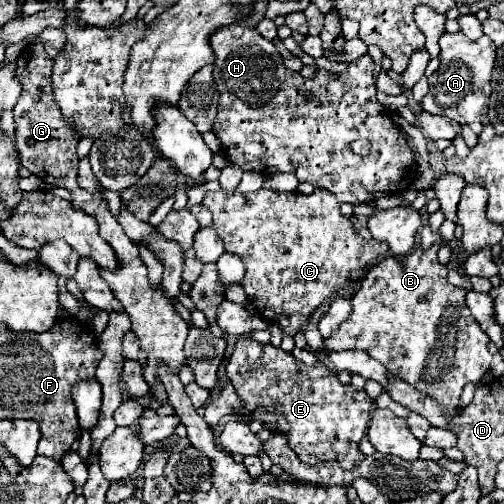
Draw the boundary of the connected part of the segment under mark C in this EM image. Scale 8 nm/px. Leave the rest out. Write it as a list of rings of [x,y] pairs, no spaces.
[[[264,187],[258,189],[258,191],[254,191],[254,193],[224,193],[224,191],[212,193],[212,191],[208,191],[206,197],[204,197],[204,201],[202,201],[202,205],[206,205],[206,207],[212,211],[212,215],[214,215],[214,229],[216,229],[218,237],[224,241],[224,249],[226,249],[228,253],[240,255],[242,261],[244,261],[244,265],[246,265],[246,275],[244,275],[244,279],[242,279],[242,287],[244,287],[244,291],[246,291],[246,295],[248,295],[248,301],[252,303],[252,307],[254,307],[264,319],[268,319],[268,321],[272,321],[272,323],[278,323],[278,325],[282,327],[282,331],[288,333],[288,335],[294,335],[294,333],[300,331],[300,329],[304,331],[304,329],[306,329],[308,315],[310,315],[322,301],[326,301],[332,291],[344,289],[344,295],[342,295],[342,297],[348,297],[348,293],[346,293],[346,281],[348,281],[348,279],[350,279],[350,281],[362,279],[362,277],[366,275],[366,271],[370,269],[370,265],[378,263],[378,257],[388,251],[388,245],[386,245],[386,243],[380,243],[380,241],[376,241],[376,239],[364,239],[364,237],[360,237],[360,235],[354,231],[352,223],[340,213],[336,195],[332,195],[330,191],[324,191],[324,189],[314,189],[314,193],[310,193],[310,195],[302,195],[302,193],[280,193],[280,191],[272,191],[272,189],[264,189]]]

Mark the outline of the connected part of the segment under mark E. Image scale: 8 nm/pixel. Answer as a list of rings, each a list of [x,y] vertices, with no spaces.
[[[240,337],[236,341],[234,353],[228,359],[226,375],[234,383],[234,389],[242,401],[242,407],[234,411],[232,417],[242,423],[260,421],[262,425],[266,425],[270,433],[282,433],[300,461],[308,465],[318,465],[324,461],[340,461],[344,471],[352,471],[366,457],[358,449],[358,445],[368,431],[370,399],[364,391],[354,391],[352,383],[346,383],[346,385],[340,383],[324,363],[306,365],[300,359],[296,359],[292,353],[280,347],[274,347],[270,343],[268,345],[258,343],[252,337]]]

